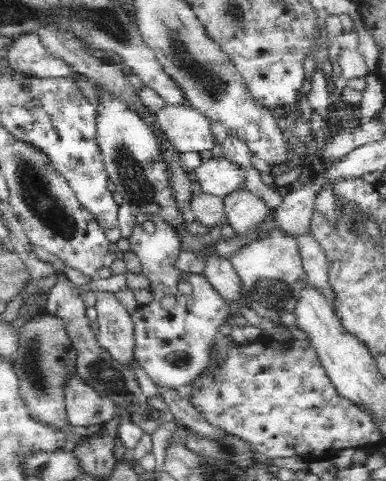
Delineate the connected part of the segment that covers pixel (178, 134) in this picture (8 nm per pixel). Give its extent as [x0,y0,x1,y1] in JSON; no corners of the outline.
[155,106,216,152]

